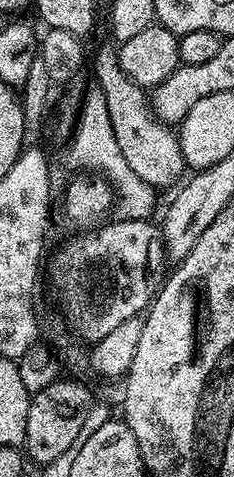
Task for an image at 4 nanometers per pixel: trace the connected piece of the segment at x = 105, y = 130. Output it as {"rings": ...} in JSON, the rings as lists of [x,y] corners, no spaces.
{"rings":[[[95,85],[90,86],[89,92],[84,92],[83,102],[79,108],[75,130],[72,132],[69,145],[69,151],[81,169],[89,173],[103,173],[109,186],[115,192],[115,211],[120,218],[149,219],[152,216],[158,192],[151,185],[147,185],[147,181],[140,179],[131,169],[131,165],[127,165],[123,153],[119,153],[119,141],[115,141],[115,133],[111,129],[107,101],[101,90]]]}

